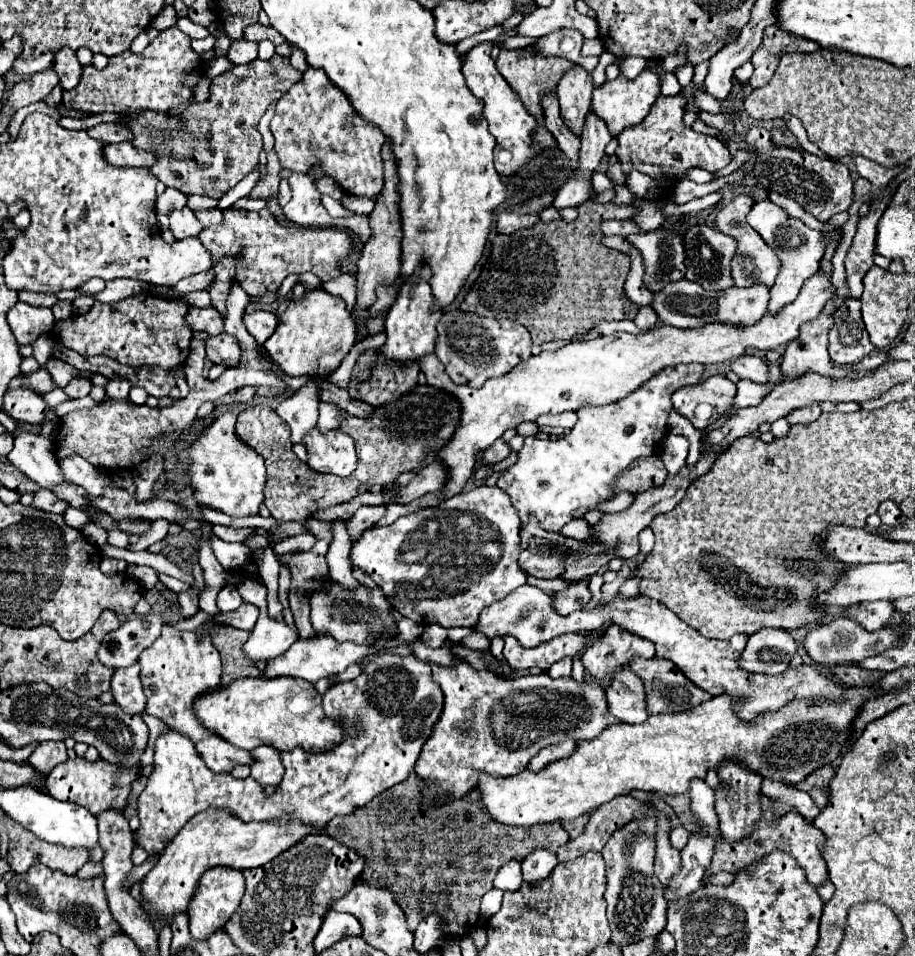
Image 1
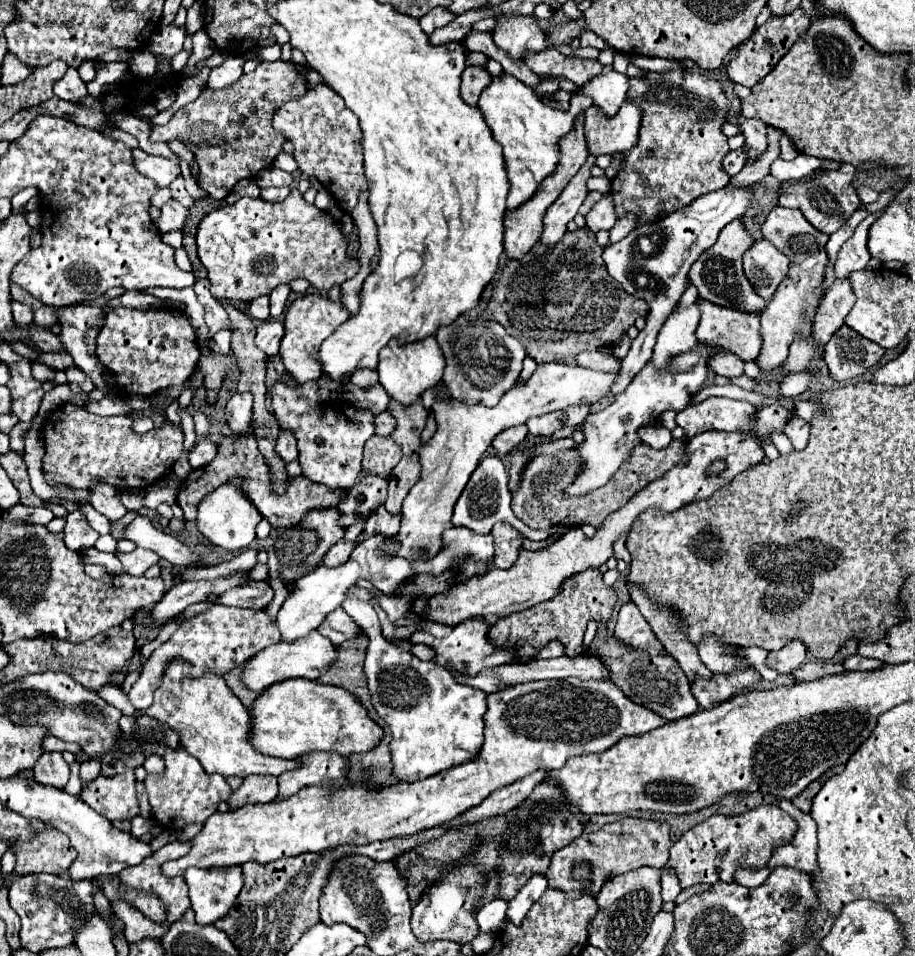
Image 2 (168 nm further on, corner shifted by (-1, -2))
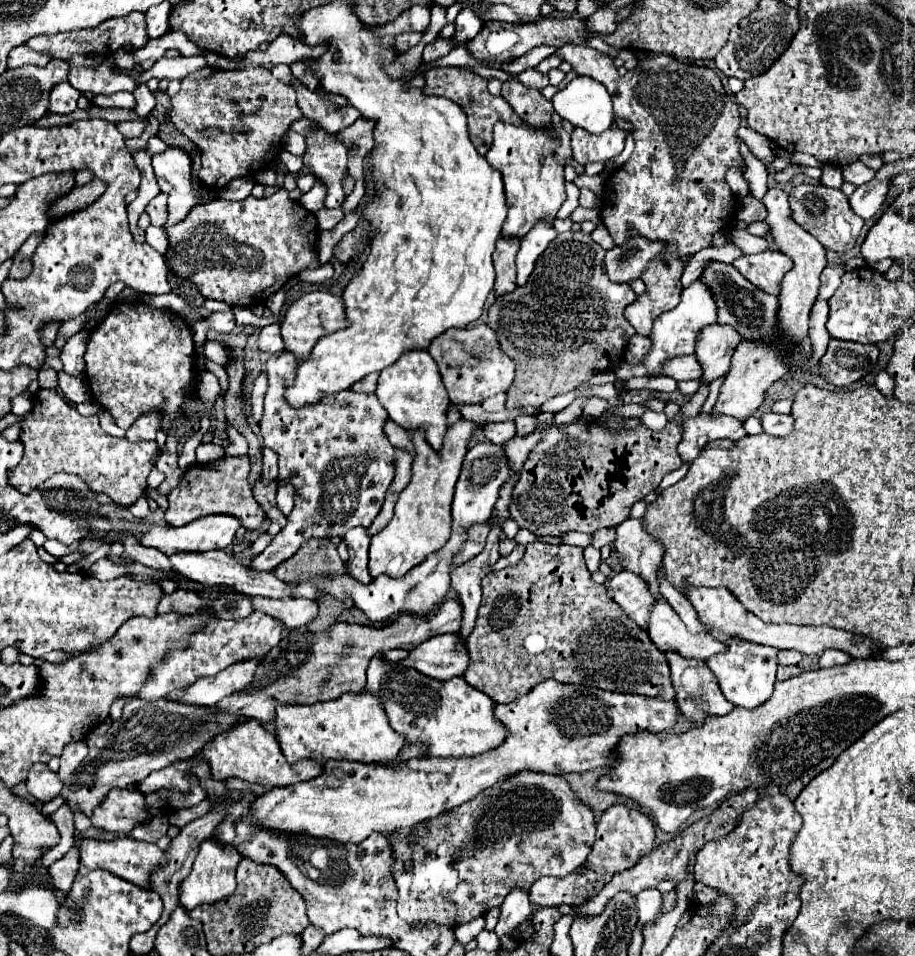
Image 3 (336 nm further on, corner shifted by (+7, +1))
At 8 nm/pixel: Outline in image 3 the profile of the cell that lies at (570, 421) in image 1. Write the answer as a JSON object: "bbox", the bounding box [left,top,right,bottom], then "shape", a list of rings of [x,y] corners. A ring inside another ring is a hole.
{"bbox":[514,415,536,437],"shape":[[[520,415],[520,417],[514,419],[514,423],[516,423],[516,435],[518,437],[526,437],[526,435],[532,433],[536,417],[534,415]]]}

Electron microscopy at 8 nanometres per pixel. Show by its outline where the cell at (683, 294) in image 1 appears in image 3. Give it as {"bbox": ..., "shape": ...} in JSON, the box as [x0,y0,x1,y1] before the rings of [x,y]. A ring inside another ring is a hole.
{"bbox":[696,325,740,385],"shape":[[[708,325],[702,329],[696,349],[696,359],[702,365],[700,385],[710,385],[714,379],[724,377],[730,371],[732,353],[738,345],[740,337],[728,325]]]}

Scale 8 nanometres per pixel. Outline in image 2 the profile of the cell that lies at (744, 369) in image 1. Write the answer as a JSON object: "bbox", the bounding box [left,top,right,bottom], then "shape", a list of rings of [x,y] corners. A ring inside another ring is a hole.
{"bbox":[708,354,744,376],"shape":[[[726,354],[726,356],[714,356],[714,364],[708,364],[710,370],[714,370],[720,376],[742,376],[744,374],[744,362],[734,356],[734,354]]]}

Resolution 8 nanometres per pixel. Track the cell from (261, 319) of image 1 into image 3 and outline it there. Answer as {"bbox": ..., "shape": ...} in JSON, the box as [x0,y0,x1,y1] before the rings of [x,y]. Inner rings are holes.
{"bbox":[260,323,284,353],"shape":[[[278,323],[266,325],[260,331],[260,351],[280,353],[282,349],[284,349],[284,341],[282,341],[282,335],[280,335],[280,325]]]}

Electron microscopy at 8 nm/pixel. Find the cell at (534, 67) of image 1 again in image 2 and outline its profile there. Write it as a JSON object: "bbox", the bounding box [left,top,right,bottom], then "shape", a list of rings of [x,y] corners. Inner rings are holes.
{"bbox":[492,16,546,60],"shape":[[[500,16],[492,38],[498,48],[506,50],[516,60],[546,50],[546,34],[536,26],[532,16]]]}

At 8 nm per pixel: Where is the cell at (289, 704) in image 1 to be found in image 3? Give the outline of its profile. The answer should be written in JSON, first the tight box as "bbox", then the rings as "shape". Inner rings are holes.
{"bbox":[274,693,406,765],"shape":[[[344,693],[338,699],[324,703],[278,707],[274,721],[282,753],[290,763],[298,763],[302,759],[342,759],[386,765],[396,759],[406,741],[402,733],[396,733],[390,727],[380,697],[374,697],[370,693]]]}

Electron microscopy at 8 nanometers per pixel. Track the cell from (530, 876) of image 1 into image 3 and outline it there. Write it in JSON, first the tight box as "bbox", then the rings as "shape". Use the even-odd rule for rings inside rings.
{"bbox":[494,889,532,937],"shape":[[[514,889],[514,893],[510,893],[510,897],[506,897],[506,901],[500,905],[502,915],[500,921],[494,929],[494,933],[498,937],[504,935],[512,935],[516,925],[520,925],[522,921],[526,921],[532,913],[532,903],[528,899],[528,893],[518,893],[518,889]]]}

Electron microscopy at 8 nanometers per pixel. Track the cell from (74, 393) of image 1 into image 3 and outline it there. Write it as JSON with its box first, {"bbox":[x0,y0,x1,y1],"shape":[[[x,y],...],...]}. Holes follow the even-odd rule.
{"bbox":[62,331,88,377],"shape":[[[78,331],[76,335],[72,335],[64,349],[62,349],[62,363],[64,363],[64,371],[68,375],[74,377],[84,377],[84,351],[86,351],[86,341],[88,341],[88,333],[86,331]]]}

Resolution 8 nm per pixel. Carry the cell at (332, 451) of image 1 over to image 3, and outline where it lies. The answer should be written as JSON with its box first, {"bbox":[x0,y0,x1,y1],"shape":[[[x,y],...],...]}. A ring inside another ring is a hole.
{"bbox":[250,351,394,571],"shape":[[[282,351],[276,357],[272,355],[266,363],[268,391],[264,399],[260,435],[262,435],[264,447],[278,453],[278,467],[280,467],[278,481],[294,487],[296,505],[288,515],[288,523],[280,529],[280,533],[272,539],[272,543],[252,559],[250,569],[254,571],[274,571],[280,563],[292,557],[302,543],[306,543],[312,537],[320,537],[320,539],[344,537],[346,531],[352,527],[372,525],[372,521],[382,509],[384,495],[394,479],[394,447],[390,445],[384,433],[384,423],[388,419],[388,413],[380,405],[378,397],[374,393],[364,395],[356,391],[344,391],[344,393],[336,393],[334,397],[326,397],[326,401],[320,401],[314,407],[294,409],[286,405],[284,389],[286,389],[286,381],[294,377],[296,365],[298,361],[290,351]]]}

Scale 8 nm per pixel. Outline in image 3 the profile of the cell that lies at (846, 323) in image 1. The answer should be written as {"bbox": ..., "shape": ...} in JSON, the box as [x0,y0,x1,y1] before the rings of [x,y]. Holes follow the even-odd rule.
{"bbox":[820,339,878,387],"shape":[[[830,339],[826,355],[820,359],[824,379],[836,387],[850,387],[874,369],[878,355],[876,345]]]}

